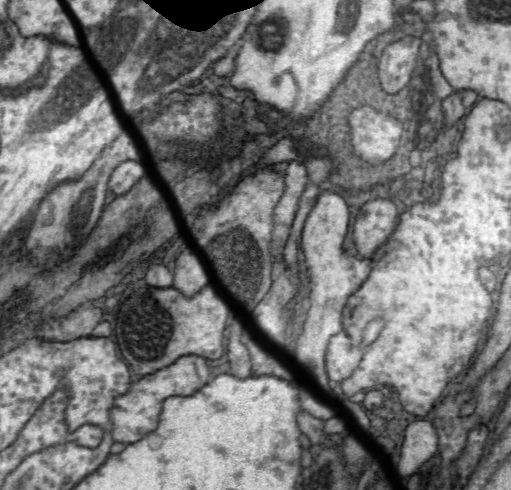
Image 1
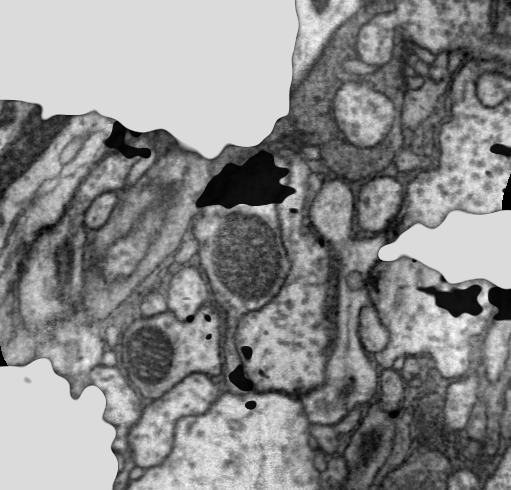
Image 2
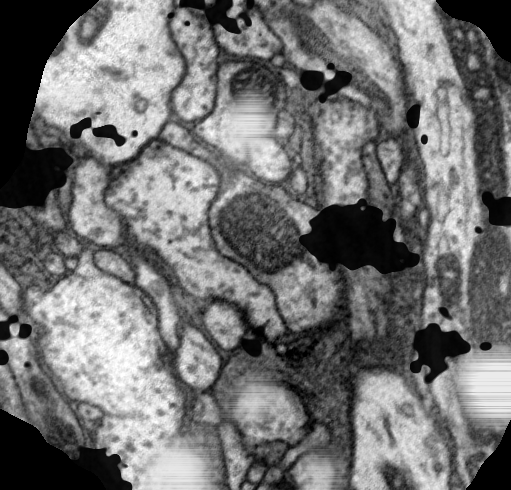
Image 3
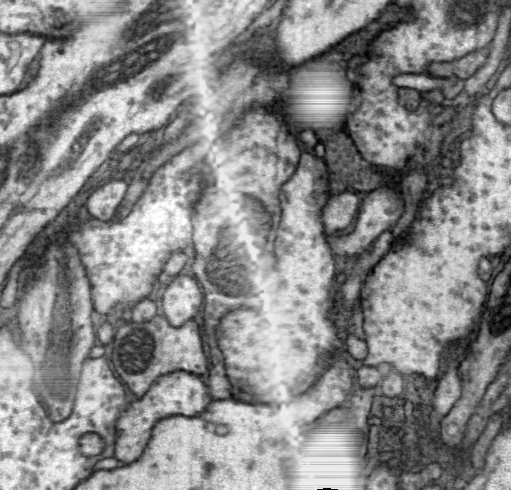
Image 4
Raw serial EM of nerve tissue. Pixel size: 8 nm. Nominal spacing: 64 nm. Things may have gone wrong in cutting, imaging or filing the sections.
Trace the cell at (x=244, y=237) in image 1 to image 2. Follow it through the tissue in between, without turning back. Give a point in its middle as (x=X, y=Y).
(x=241, y=253)

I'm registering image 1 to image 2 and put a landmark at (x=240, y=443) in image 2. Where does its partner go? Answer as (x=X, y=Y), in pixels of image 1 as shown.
(x=229, y=429)

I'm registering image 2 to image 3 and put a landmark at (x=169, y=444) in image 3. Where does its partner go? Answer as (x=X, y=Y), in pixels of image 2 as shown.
(x=457, y=163)

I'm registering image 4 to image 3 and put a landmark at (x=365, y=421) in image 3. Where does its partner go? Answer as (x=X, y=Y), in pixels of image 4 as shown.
(x=326, y=43)

